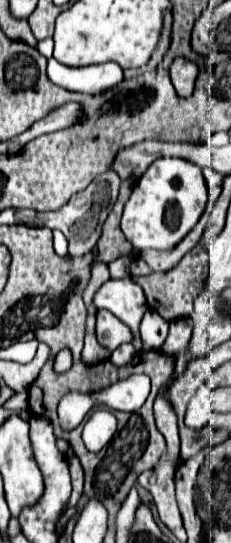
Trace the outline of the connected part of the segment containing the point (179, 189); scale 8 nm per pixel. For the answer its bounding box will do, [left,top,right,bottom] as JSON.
[109,158,207,278]

